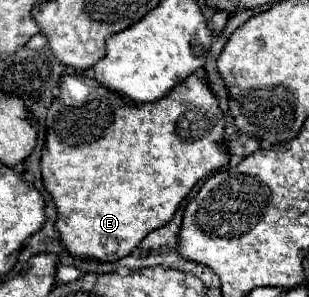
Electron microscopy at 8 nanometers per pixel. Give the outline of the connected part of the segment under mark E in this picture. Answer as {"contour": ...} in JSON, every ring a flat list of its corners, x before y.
{"contour":[[78,74,76,78,80,78,80,82,86,88,86,98,84,100,76,100,68,90,64,90,64,94,60,94,52,106,48,108,46,114,46,146,42,150,42,160,40,160,40,170,42,170,42,182,44,188,48,190,48,194,52,196,52,202,56,204,58,210,58,218,56,218,56,232,60,234,60,244,76,258,92,258,98,262,114,262,120,260,124,256,128,256,146,234,150,234,152,230,164,226,170,222,170,218,174,216,178,204,186,198,186,194,194,188,194,184,202,178,206,178,210,172,226,166,226,148,224,148,224,114,218,108,218,102,214,98,214,94,210,92,208,84,198,78,198,76,188,76,184,80,184,84,178,84,170,94,166,94,164,98,156,100,156,102,148,102,148,104,134,104,128,98,100,86,94,78,88,78,84,74]]}

